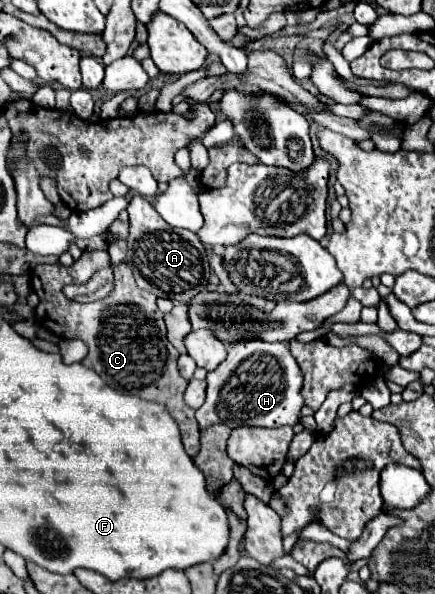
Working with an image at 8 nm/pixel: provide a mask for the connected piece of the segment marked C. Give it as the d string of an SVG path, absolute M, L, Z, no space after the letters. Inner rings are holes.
M105 250L83 252L71 268L37 264L31 272L31 284L39 296L39 306L35 308L35 318L39 320L39 324L57 336L83 340L89 348L89 354L83 358L83 364L95 370L117 392L137 394L145 400L163 404L173 416L173 420L179 424L185 452L193 458L199 452L201 432L195 420L195 410L191 410L183 402L187 380L183 380L177 372L179 352L167 340L163 312L157 308L157 296L137 288L129 264L113 264L109 252ZM101 268L111 268L115 274L115 290L107 298L81 304L69 300L61 292L65 284L87 282L87 276Z

